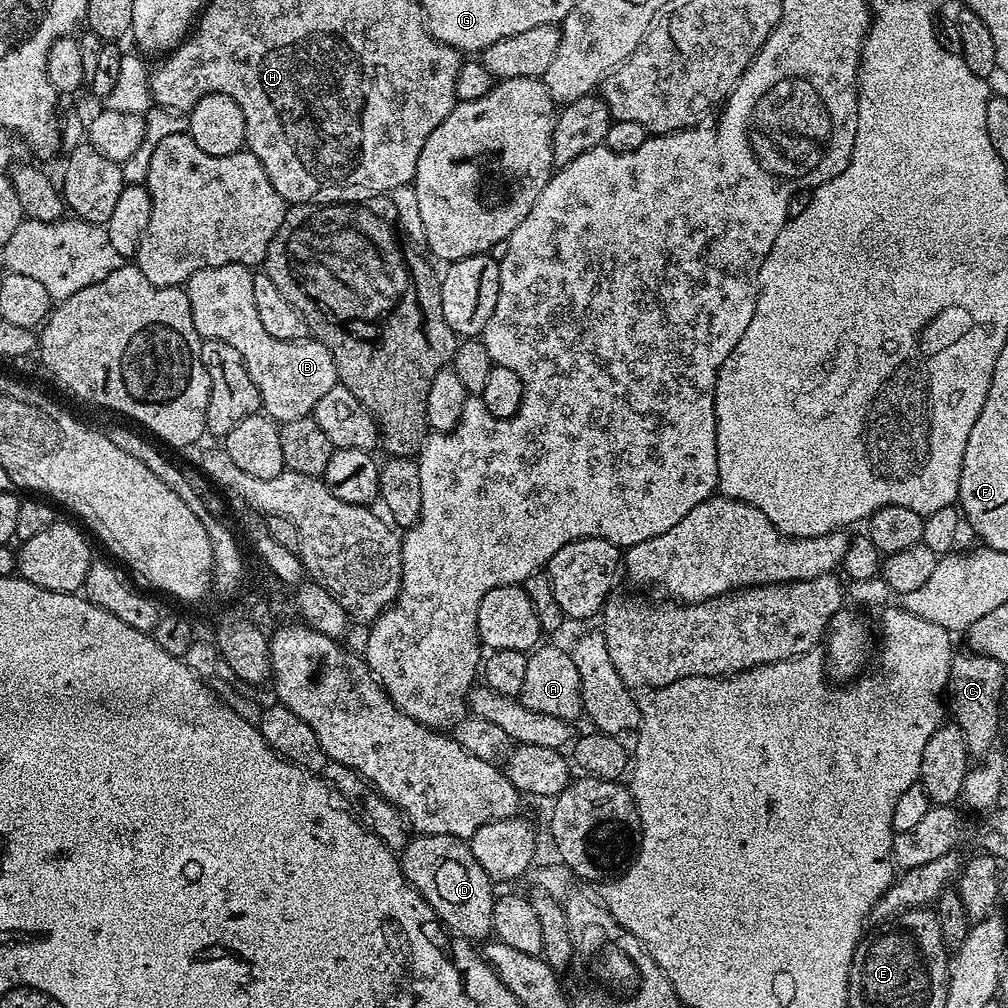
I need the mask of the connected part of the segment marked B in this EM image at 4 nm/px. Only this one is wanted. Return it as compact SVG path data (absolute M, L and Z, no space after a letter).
M249 265L206 266L206 270L198 270L189 278L186 291L194 330L204 340L226 342L242 354L246 374L258 386L263 415L271 420L285 424L311 416L318 401L338 383L334 358L323 342L315 338L282 342L282 338L273 338L264 329L254 302L254 272Z

